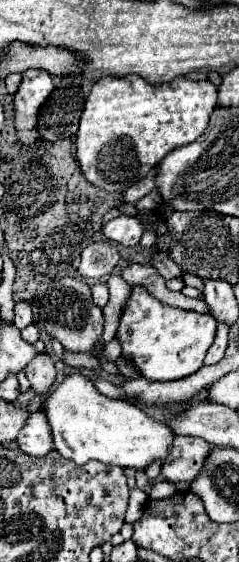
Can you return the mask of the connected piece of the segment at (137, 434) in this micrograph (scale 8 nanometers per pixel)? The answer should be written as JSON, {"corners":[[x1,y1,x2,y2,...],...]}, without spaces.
{"corners":[[71,374,61,384,55,384,43,412,53,428,55,450,79,466,97,460,121,468,145,470,151,462,159,460,163,464,167,460,175,438,167,424,157,422,129,400,101,396,93,382,81,374]]}

